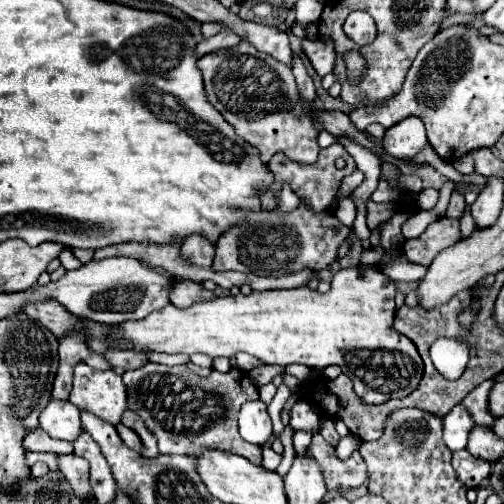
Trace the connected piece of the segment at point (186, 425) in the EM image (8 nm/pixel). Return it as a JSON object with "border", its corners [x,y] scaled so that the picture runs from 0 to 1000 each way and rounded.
{"border":[[[294,718],[282,730],[250,734],[242,750],[254,774],[254,813],[274,817],[290,849],[306,857],[317,901],[385,901],[405,885],[433,889],[440,881],[448,897],[516,913],[516,889],[480,873],[472,857],[476,806],[512,790],[512,770],[484,734],[460,730],[452,742],[425,734],[413,750],[397,750],[369,722],[310,726]]]}

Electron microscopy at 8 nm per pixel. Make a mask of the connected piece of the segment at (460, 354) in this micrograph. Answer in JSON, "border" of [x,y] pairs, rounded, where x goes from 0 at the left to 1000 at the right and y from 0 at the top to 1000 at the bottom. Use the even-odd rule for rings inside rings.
{"border":[[[869,671],[853,687],[853,710],[885,754],[905,754],[917,746],[929,718],[929,683],[901,671]]]}

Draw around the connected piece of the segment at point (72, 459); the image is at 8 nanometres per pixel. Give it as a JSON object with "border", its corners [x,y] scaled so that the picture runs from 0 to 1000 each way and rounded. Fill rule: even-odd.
{"border":[[[123,901],[115,905],[115,929],[131,944],[131,952],[143,960],[143,972],[167,992],[183,988],[179,956],[175,956],[175,921],[151,901]]]}

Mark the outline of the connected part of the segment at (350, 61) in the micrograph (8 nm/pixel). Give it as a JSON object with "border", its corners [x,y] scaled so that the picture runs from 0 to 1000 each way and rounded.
{"border":[[[690,103],[687,111],[683,111],[683,119],[687,119],[687,131],[690,131],[690,151],[694,151],[694,159],[698,163],[710,163],[714,159],[714,147],[722,143],[722,119],[718,119],[718,111],[710,107],[710,103]]]}

